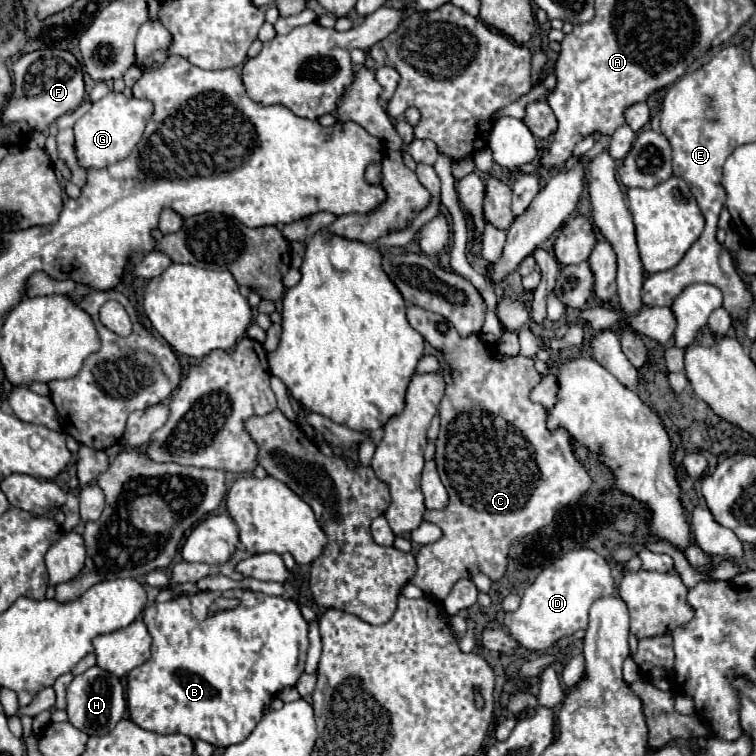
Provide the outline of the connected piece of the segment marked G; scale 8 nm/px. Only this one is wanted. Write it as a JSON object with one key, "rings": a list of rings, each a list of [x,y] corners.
{"rings":[[[108,93],[92,105],[74,125],[74,151],[76,161],[84,169],[104,169],[120,159],[126,159],[140,141],[144,127],[152,115],[152,103],[144,99],[126,99],[122,93]]]}

